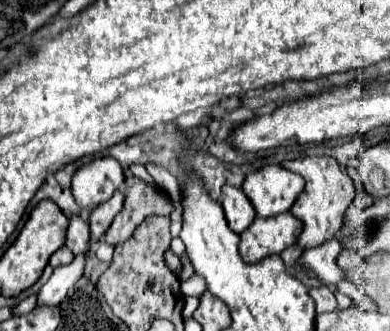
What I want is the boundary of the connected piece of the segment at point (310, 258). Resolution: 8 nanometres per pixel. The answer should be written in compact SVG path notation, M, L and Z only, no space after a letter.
M336 239L326 241L324 245L320 245L316 249L306 249L294 265L286 267L286 271L290 273L290 277L298 277L300 273L306 275L308 271L312 271L324 283L338 285L338 283L342 283L346 279L342 275L342 269L338 267L340 251L342 251L342 247L340 247L340 243Z

